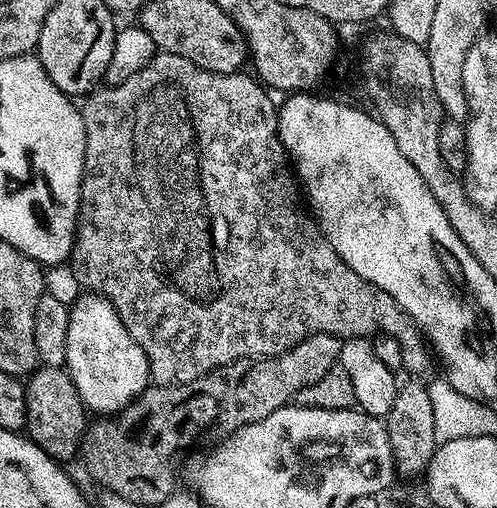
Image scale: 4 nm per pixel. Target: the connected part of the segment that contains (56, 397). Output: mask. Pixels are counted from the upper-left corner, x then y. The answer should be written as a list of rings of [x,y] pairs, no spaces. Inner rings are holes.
[[[37,366],[24,383],[24,400],[27,438],[41,447],[51,459],[75,460],[80,450],[80,440],[84,437],[86,408],[67,370],[64,367]]]

